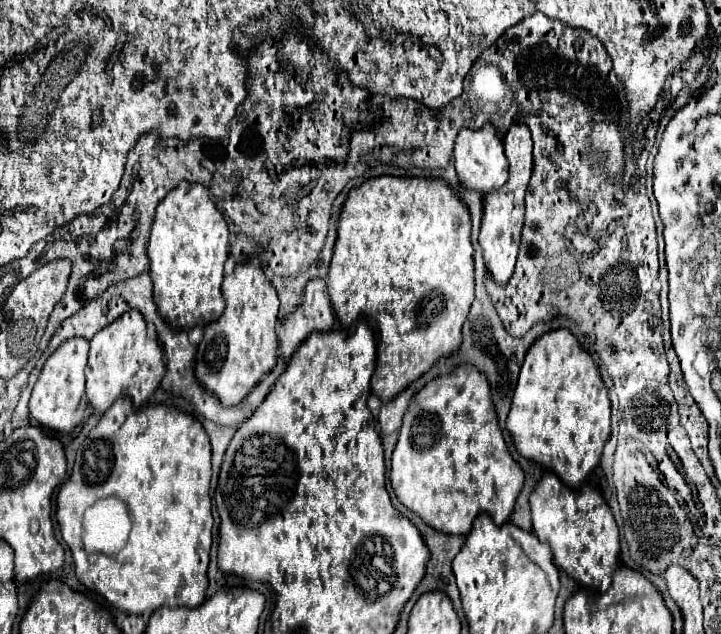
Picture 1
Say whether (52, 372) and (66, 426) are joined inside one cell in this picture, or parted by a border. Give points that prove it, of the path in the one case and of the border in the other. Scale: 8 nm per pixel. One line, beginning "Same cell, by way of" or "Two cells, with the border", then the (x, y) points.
Same cell, by way of (67, 417)

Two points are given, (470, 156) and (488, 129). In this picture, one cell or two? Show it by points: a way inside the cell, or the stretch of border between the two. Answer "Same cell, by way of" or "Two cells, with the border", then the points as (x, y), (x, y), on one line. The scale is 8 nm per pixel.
Same cell, by way of (476, 143)

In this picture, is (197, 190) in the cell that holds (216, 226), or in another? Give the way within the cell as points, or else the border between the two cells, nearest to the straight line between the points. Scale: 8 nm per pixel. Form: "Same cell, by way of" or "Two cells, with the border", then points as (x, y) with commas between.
Same cell, by way of (214, 232), (202, 216)

